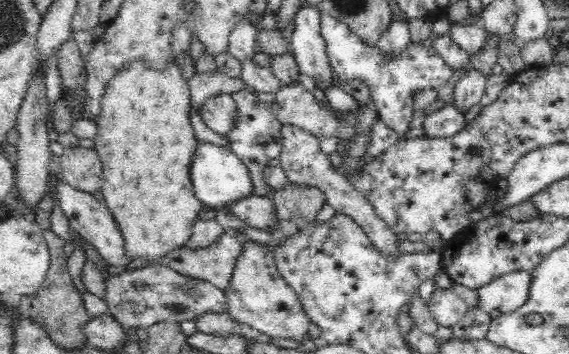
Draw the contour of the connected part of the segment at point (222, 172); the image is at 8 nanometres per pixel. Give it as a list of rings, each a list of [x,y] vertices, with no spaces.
[[[205,141],[197,143],[191,161],[191,181],[193,181],[195,195],[205,203],[207,209],[225,209],[225,205],[243,199],[247,195],[253,195],[253,181],[249,169],[229,147],[215,145],[215,143],[205,143]]]

